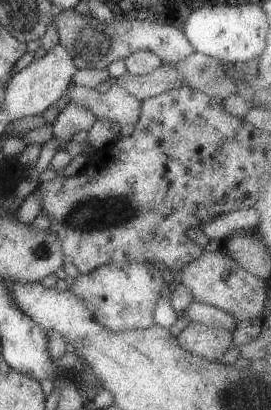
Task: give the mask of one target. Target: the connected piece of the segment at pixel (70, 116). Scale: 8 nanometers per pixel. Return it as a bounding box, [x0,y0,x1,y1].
[54,102,95,145]

